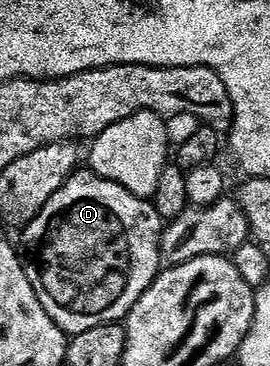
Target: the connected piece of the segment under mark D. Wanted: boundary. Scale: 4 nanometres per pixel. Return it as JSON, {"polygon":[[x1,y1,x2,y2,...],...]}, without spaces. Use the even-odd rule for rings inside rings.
{"polygon":[[90,172,71,175,53,200,31,221,22,227,23,250,29,284,37,292,37,300,49,312,51,319,63,329,64,334,74,336,89,332,89,328,104,326,110,322,122,323,141,296,155,283,161,273,159,241,165,223,157,212,154,201,133,196,121,184,113,184]]}

